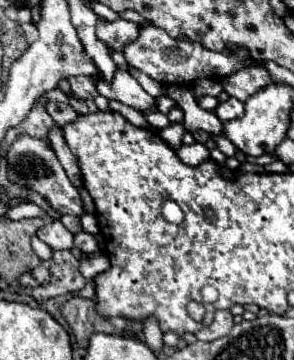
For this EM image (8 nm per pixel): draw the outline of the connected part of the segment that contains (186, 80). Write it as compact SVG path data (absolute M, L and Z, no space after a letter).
M147 23L139 31L139 37L126 45L122 53L128 65L132 65L141 73L147 73L151 79L155 79L163 85L191 85L193 81L203 79L203 77L215 77L217 81L221 81L245 65L255 65L255 61L249 59L249 53L245 49L215 53L215 51L201 47L199 43L173 39L163 29L159 29L151 23Z

